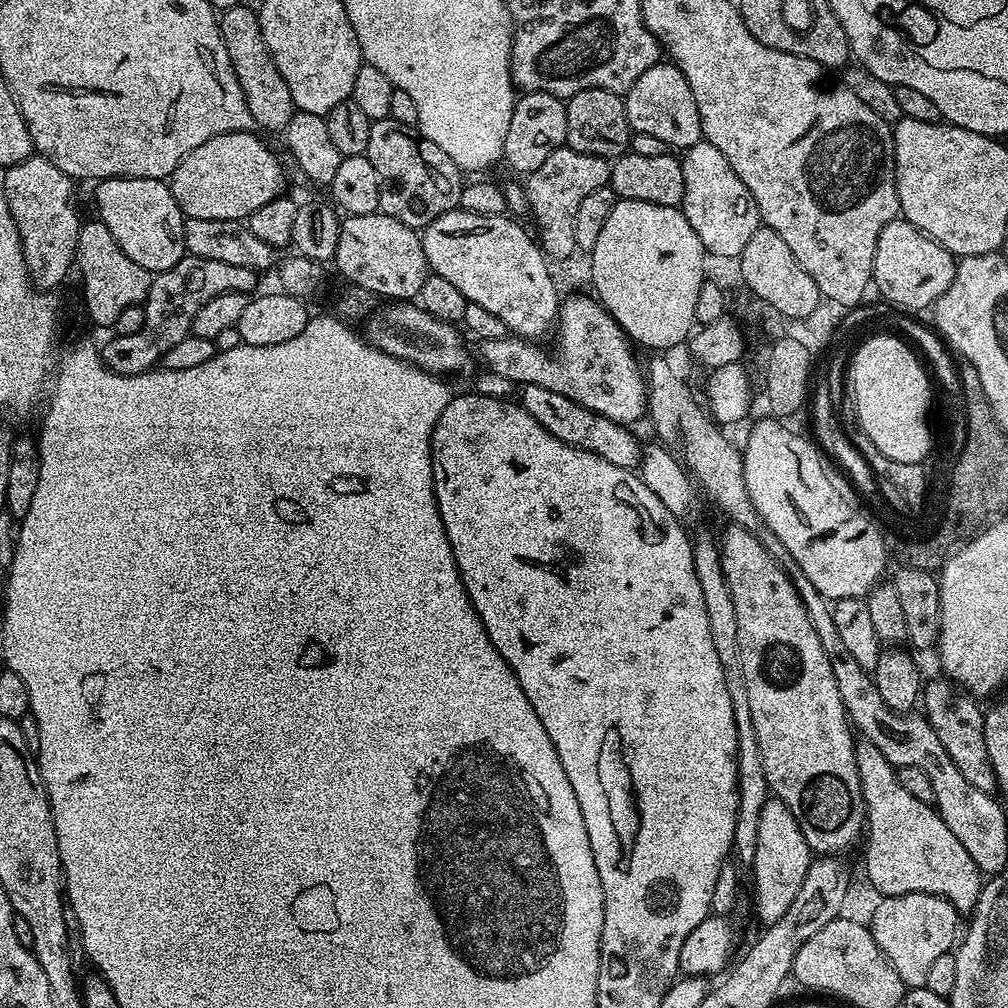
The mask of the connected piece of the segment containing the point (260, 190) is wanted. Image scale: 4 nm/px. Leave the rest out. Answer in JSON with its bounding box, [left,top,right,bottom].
[170,131,284,221]

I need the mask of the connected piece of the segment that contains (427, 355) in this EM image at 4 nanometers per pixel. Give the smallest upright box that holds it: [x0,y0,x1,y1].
[366,302,472,378]

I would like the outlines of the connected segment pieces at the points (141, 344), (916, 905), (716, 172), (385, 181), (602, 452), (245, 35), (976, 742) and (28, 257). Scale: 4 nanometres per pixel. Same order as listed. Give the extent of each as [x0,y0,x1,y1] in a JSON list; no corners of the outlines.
[[100,255,258,376],[870,892,958,988],[680,138,762,257],[366,118,462,230],[518,384,642,470],[218,2,297,134],[922,678,996,793],[2,154,82,290]]

